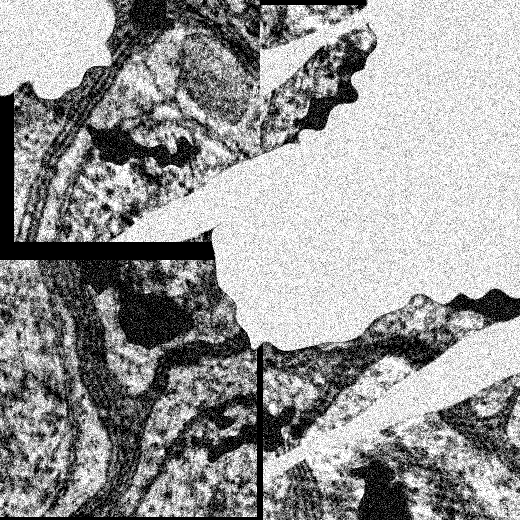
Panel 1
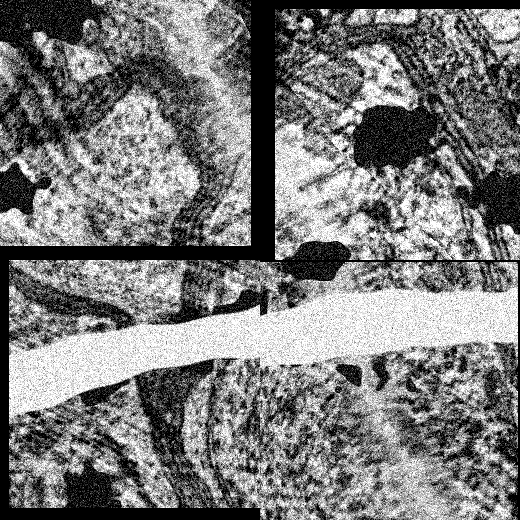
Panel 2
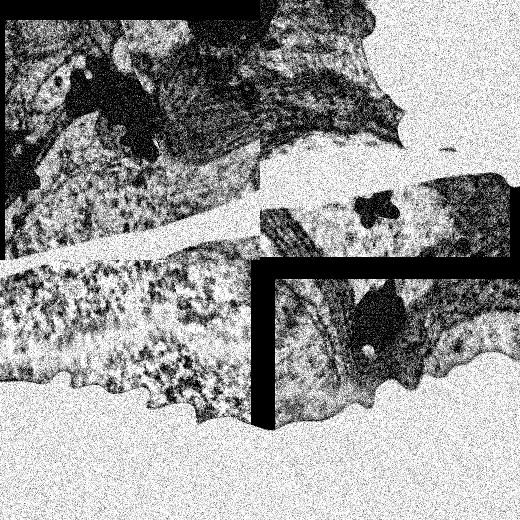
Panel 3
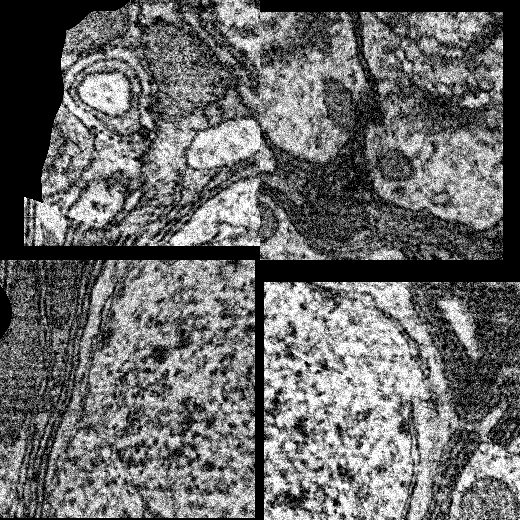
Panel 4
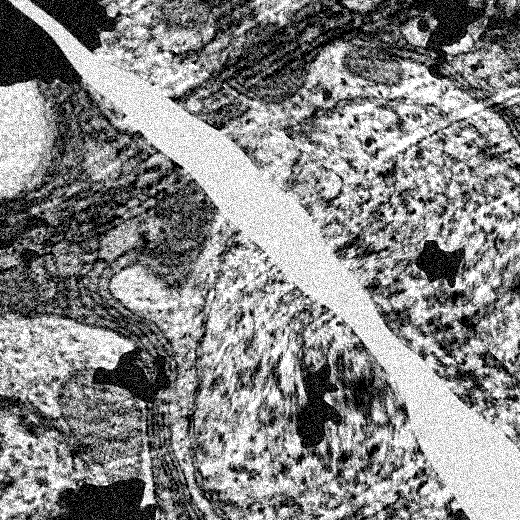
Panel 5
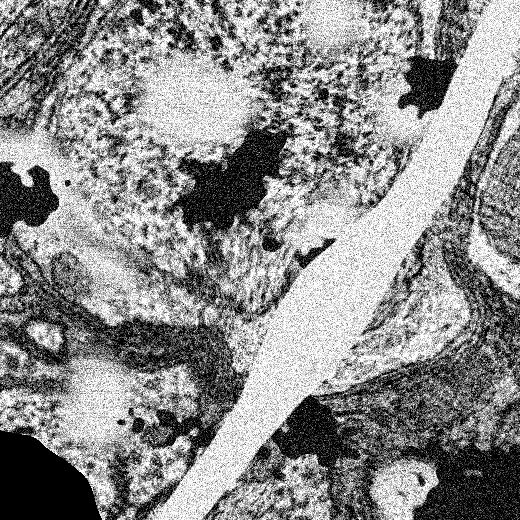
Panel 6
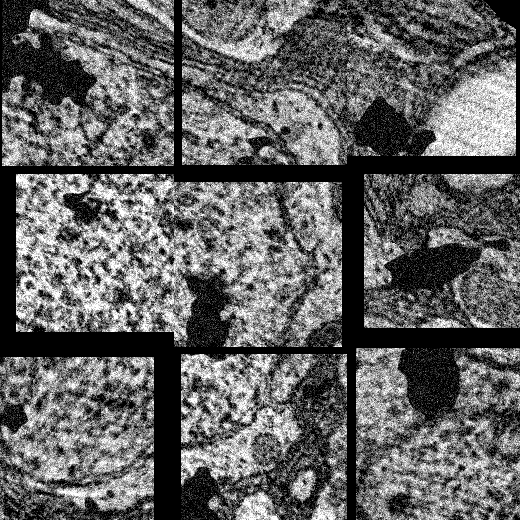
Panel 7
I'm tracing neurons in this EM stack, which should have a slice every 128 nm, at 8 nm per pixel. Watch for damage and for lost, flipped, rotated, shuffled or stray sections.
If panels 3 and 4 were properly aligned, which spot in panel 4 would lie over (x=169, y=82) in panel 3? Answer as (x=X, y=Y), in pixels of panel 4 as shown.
(x=299, y=163)

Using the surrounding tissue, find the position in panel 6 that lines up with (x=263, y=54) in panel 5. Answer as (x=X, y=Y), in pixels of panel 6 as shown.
(x=200, y=373)

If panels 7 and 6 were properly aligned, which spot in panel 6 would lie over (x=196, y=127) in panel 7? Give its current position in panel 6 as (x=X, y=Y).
(x=368, y=173)

